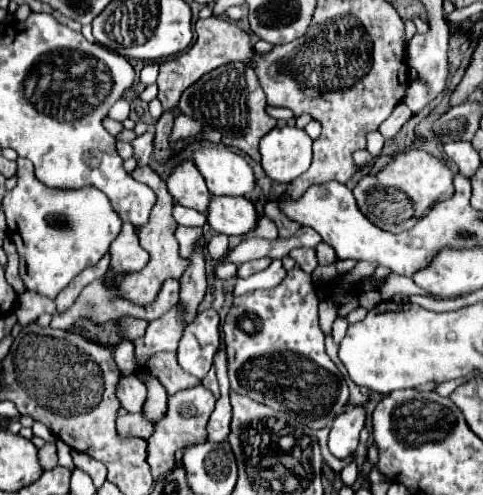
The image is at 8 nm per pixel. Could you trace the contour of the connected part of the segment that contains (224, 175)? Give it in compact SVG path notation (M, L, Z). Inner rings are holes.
M204 141L193 157L213 195L245 197L255 189L253 167L230 148Z

